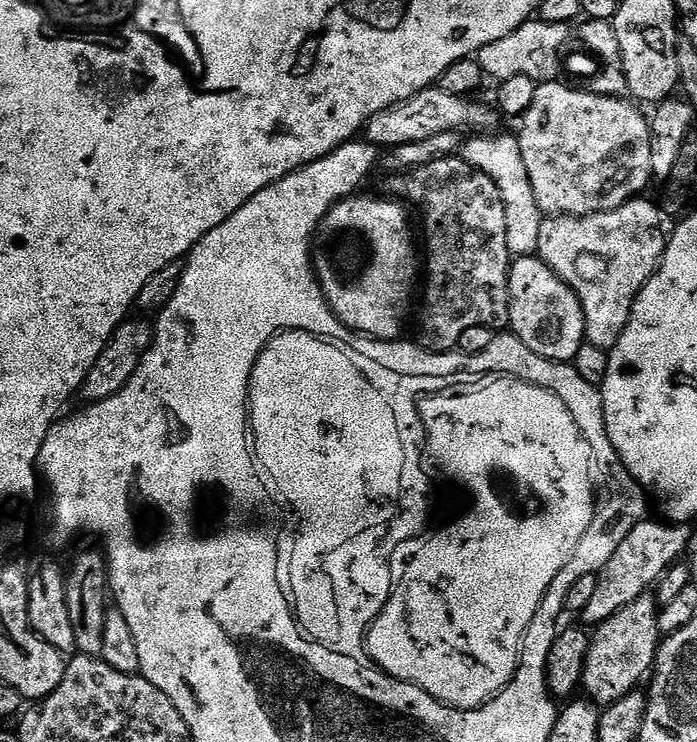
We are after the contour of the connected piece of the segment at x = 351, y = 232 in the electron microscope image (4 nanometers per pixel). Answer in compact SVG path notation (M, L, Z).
M353 194L345 200L339 200L324 215L324 221L314 237L312 266L316 269L316 279L320 282L330 310L347 328L361 336L370 336L373 340L390 341L401 335L408 307L412 304L412 287L418 284L418 244L412 241L412 228L408 225L409 209L403 203L392 198L379 200L376 196L360 195Z

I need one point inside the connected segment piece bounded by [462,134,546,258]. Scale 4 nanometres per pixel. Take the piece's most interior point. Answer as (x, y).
(501, 160)

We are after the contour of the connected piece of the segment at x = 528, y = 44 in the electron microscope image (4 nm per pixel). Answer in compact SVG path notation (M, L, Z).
M539 18L528 20L518 26L514 34L506 34L506 38L490 42L490 46L479 52L478 61L483 75L488 78L493 76L493 81L496 82L519 76L537 82L555 81L562 72L562 53L565 51L564 43L568 40L568 31L570 28L566 24L551 24Z

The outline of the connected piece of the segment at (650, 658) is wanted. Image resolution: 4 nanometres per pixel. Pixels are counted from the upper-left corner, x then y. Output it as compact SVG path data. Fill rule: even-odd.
M648 594L638 597L630 602L630 606L618 610L618 614L611 616L605 624L599 625L591 633L591 638L582 688L583 691L588 691L586 696L589 701L607 706L626 698L626 694L637 691L653 671L656 650L662 639L658 626L657 601Z

